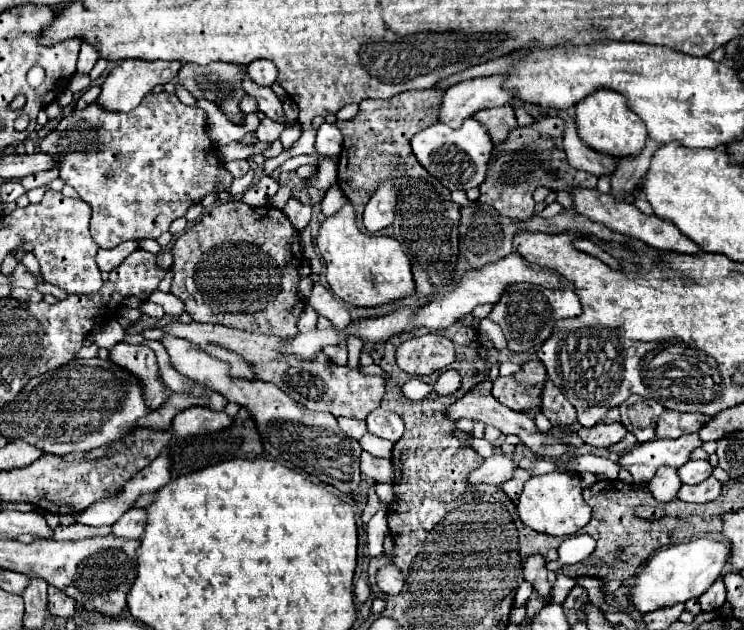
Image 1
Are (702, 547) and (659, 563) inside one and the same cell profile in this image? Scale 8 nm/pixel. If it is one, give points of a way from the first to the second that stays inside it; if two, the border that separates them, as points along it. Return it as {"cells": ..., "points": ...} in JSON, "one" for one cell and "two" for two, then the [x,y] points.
{"cells":"one","points":[[680,560]]}

